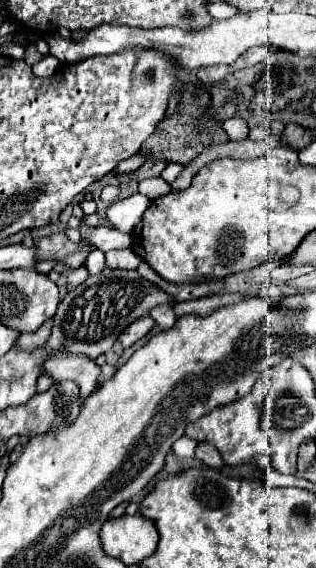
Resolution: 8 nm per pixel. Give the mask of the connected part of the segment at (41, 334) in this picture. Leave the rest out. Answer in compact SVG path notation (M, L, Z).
M54 319L46 321L38 331L34 333L22 333L18 339L16 339L16 347L22 349L22 351L34 351L38 347L42 347L48 337L50 337L50 331L52 331L52 325L54 325Z

